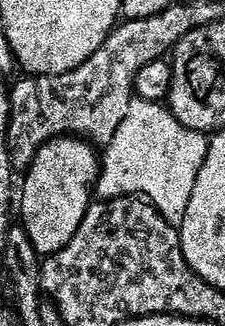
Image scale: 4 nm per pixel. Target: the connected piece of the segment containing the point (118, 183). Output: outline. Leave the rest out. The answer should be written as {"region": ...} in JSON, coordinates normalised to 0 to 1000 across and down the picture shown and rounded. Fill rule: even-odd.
{"region":[[[587,307],[556,365],[538,365],[538,390],[520,390],[520,414],[502,414],[453,472],[436,601],[507,610],[596,598],[649,610],[756,690],[809,693],[849,571],[876,561],[924,442],[907,411],[809,383],[756,331],[711,313]]]}

